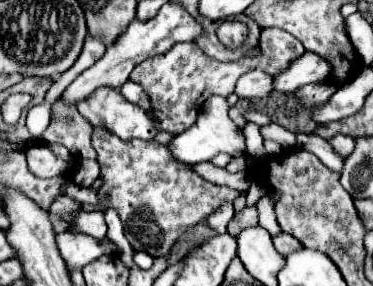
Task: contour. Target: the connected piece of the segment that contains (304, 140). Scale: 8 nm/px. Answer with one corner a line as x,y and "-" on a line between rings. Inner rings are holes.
296,133
296,145
298,147
304,147
312,153
316,153
316,157
332,171
336,173
342,173
342,167
344,167
344,157
338,155
332,145
324,139
316,139
316,135
306,135
306,133

